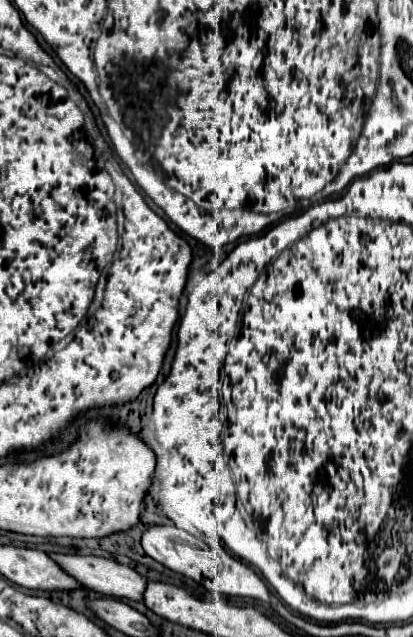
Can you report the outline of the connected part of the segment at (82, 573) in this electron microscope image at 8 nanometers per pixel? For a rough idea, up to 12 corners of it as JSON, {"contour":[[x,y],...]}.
{"contour":[[50,554],[86,588],[142,602],[148,580],[100,556]]}

